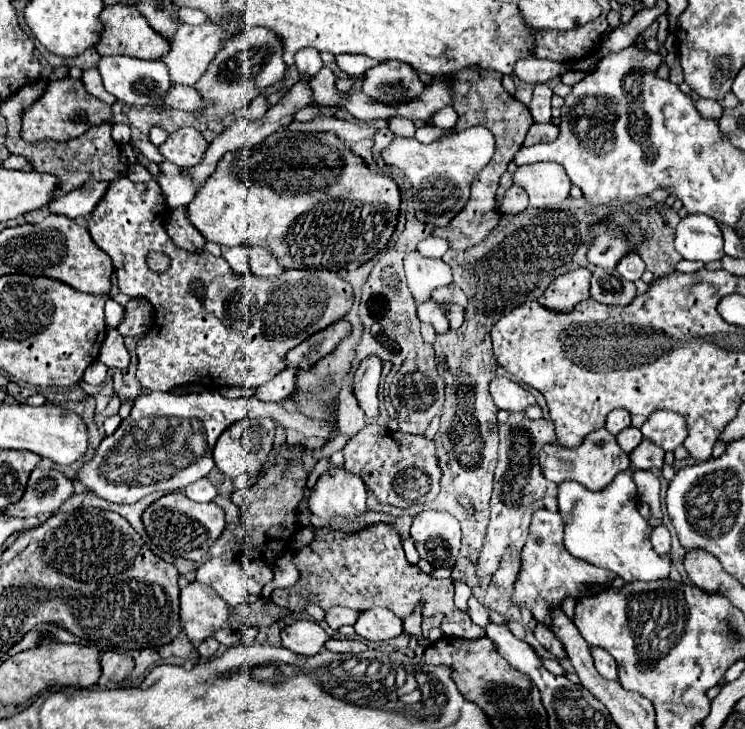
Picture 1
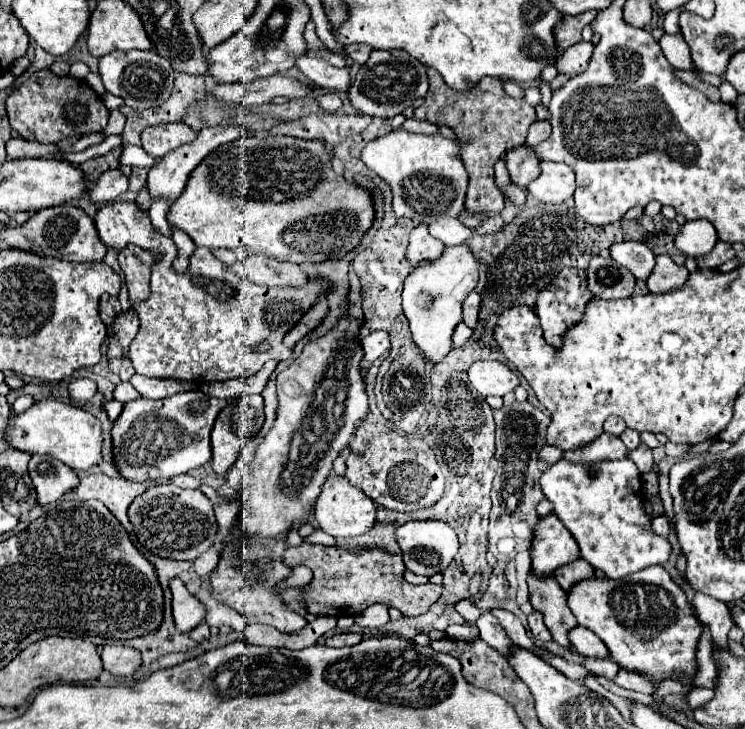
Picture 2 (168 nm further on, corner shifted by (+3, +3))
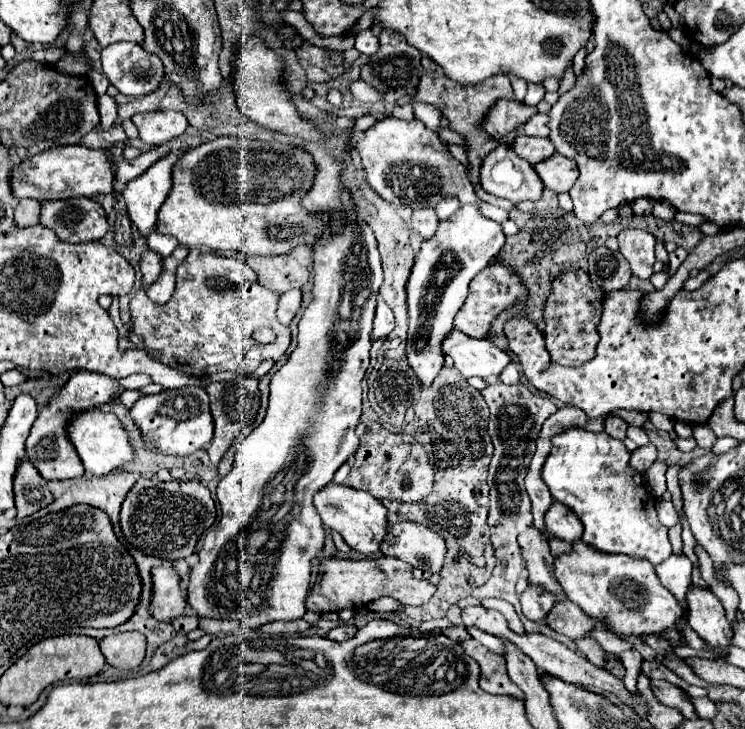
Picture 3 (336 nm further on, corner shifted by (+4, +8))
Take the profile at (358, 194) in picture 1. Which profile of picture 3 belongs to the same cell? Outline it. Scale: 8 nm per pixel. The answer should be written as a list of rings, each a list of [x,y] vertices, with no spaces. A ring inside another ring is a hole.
[[[215,138],[189,152],[185,152],[173,166],[173,190],[159,208],[157,232],[175,236],[185,248],[209,248],[231,256],[235,252],[243,256],[269,256],[269,254],[289,254],[299,244],[317,242],[325,224],[317,216],[309,216],[301,208],[301,198],[309,192],[315,176],[315,164],[307,152],[297,146],[281,142],[261,142],[245,138]]]

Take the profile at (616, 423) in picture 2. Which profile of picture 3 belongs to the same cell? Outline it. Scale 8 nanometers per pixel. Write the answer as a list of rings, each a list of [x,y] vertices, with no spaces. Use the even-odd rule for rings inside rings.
[[[611,416],[607,418],[605,422],[605,432],[611,436],[611,438],[619,438],[619,440],[625,440],[625,430],[627,430],[627,422],[623,418],[617,418],[617,416]]]

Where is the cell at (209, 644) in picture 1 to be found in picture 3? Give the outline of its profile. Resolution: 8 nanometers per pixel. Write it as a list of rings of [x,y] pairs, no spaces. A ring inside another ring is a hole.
[[[177,616],[171,624],[175,626],[175,630],[177,630],[177,632],[187,634],[187,632],[191,632],[191,630],[195,630],[195,628],[197,628],[199,618],[197,618],[197,616]]]

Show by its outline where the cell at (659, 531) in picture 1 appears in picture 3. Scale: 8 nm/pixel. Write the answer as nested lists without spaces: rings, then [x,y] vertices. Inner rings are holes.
[[[661,500],[661,502],[657,504],[657,514],[659,514],[661,524],[665,524],[667,528],[675,526],[677,520],[679,520],[679,516],[677,516],[677,512],[675,512],[675,508],[673,508],[673,502],[665,502],[665,500]]]

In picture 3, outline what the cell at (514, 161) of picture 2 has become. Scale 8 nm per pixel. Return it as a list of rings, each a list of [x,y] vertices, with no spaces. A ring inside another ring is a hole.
[[[519,134],[515,138],[513,150],[521,158],[529,160],[531,164],[537,164],[537,162],[541,162],[541,160],[545,160],[545,158],[555,154],[555,146],[553,146],[553,142],[549,138],[529,138],[525,134]]]

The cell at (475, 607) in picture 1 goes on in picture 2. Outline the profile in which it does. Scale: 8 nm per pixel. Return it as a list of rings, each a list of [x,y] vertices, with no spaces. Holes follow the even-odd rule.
[[[486,611],[486,613],[482,613],[482,615],[478,617],[476,627],[480,629],[480,639],[484,639],[490,647],[498,649],[504,657],[510,655],[512,641],[510,641],[510,637],[506,635],[506,631],[500,627],[498,619],[496,619],[490,611]]]

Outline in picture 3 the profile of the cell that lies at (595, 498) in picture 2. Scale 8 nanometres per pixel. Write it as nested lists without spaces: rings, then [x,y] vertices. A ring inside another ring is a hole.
[[[567,428],[551,438],[551,454],[543,466],[543,480],[555,500],[567,504],[583,522],[583,540],[601,552],[627,554],[649,560],[653,566],[671,556],[667,528],[655,512],[655,496],[649,492],[643,474],[629,464],[631,452],[621,440],[605,432]]]

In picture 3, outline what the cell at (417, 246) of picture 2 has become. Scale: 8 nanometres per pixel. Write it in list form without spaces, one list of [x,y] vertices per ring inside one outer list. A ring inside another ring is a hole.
[[[421,208],[421,210],[415,210],[413,216],[411,216],[411,224],[413,228],[423,236],[423,238],[429,238],[435,234],[437,226],[439,226],[439,218],[435,214],[433,208]]]

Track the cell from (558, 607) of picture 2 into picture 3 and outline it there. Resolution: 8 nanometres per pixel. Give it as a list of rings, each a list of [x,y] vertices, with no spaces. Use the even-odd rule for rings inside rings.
[[[529,526],[519,534],[519,546],[523,550],[523,560],[529,570],[529,584],[543,586],[553,592],[557,600],[565,600],[565,592],[561,592],[555,576],[553,576],[553,556],[549,552],[549,542],[535,526]]]

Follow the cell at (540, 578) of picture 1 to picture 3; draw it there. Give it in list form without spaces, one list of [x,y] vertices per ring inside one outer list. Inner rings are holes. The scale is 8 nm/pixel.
[[[561,502],[551,504],[551,508],[545,514],[545,524],[547,524],[547,530],[545,530],[547,538],[557,536],[567,542],[573,542],[583,534],[581,520]]]

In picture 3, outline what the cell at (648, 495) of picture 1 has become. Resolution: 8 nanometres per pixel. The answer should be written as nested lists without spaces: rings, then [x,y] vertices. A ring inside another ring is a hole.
[[[655,462],[647,472],[645,472],[645,480],[649,490],[653,492],[653,496],[659,500],[663,496],[663,492],[667,490],[665,486],[665,472],[667,472],[667,464],[665,462]]]

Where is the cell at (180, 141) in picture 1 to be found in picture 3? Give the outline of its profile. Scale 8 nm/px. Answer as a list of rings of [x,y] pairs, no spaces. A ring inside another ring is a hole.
[[[155,110],[147,114],[135,114],[133,124],[139,130],[139,138],[149,146],[159,146],[173,136],[187,130],[187,118],[177,110]]]

